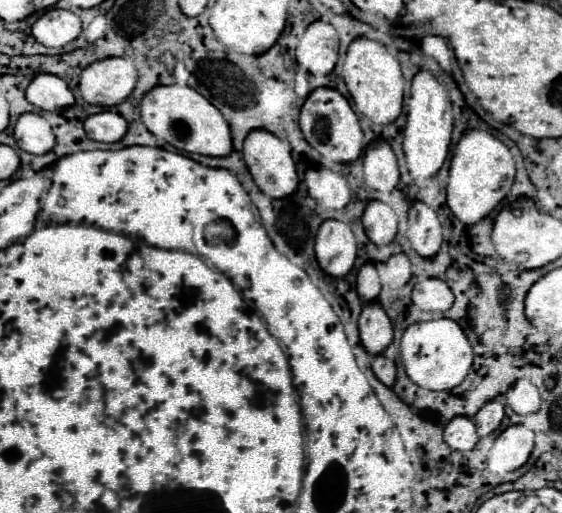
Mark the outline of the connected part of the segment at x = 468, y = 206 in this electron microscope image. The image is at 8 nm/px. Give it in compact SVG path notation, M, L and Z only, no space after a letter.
M466 128L454 146L448 178L448 206L462 222L478 222L490 214L498 202L508 194L516 174L516 164L510 148L480 128Z

